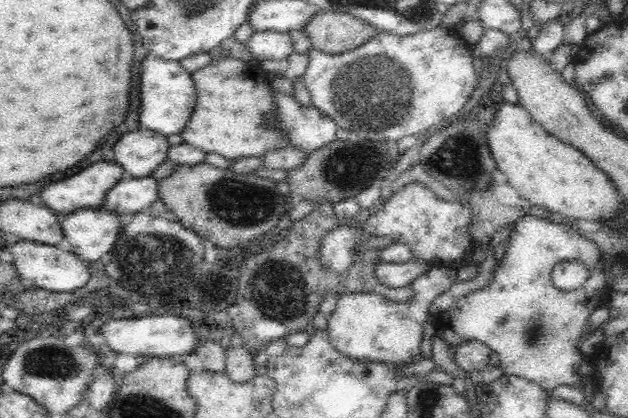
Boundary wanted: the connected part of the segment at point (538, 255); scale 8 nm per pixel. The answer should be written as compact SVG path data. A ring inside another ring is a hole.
M525 212L525 215L513 225L504 257L497 264L490 285L456 298L443 312L444 324L438 326L438 329L442 331L442 338L454 347L466 341L478 341L489 346L490 350L494 350L500 357L504 374L527 378L542 388L554 391L562 384L580 388L581 379L587 377L577 376L576 369L587 358L578 351L578 344L582 338L587 338L592 333L590 329L584 330L584 328L588 324L590 314L598 306L598 290L600 290L600 302L608 294L606 281L610 275L602 259L602 252L594 241L582 237L566 222L556 223L549 218ZM562 260L578 260L587 266L589 275L580 288L560 291L552 285L550 280L552 268Z

